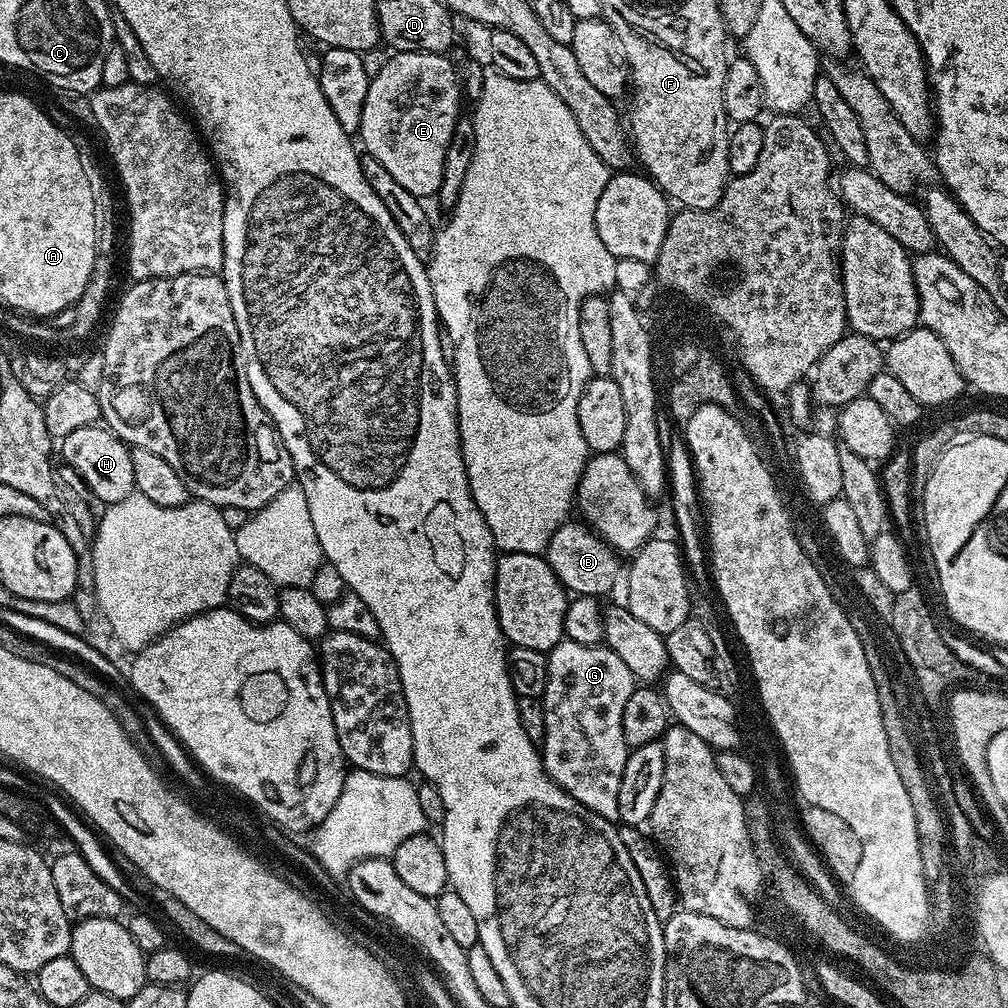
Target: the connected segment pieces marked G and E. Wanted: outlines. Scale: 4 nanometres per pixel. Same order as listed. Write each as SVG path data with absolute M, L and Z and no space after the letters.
M565 638L547 653L547 658L548 677L542 697L546 714L546 734L542 745L546 774L591 812L613 822L619 821L618 790L622 787L622 770L626 770L630 751L626 738L622 738L622 710L626 710L630 694L634 694L638 687L636 676L630 674L630 666L626 666L614 650L598 644L582 646L582 642Z
M398 52L389 55L389 60L381 66L380 69L375 69L374 75L369 79L368 89L366 90L366 106L362 106L362 126L358 133L359 143L364 143L363 151L367 155L378 158L378 162L382 162L382 166L386 166L386 170L390 170L390 175L393 176L396 181L406 186L406 190L410 190L410 194L421 198L435 197L439 190L439 184L442 182L443 162L446 159L446 150L450 146L451 135L454 134L455 124L457 120L462 116L460 111L460 96L462 97L462 80L458 75L458 68L451 64L447 59L447 55L438 52Z

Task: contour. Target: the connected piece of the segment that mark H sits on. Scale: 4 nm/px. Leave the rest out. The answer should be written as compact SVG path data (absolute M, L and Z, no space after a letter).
M95 423L82 430L74 430L74 434L66 434L66 438L59 441L58 452L64 455L63 463L74 468L84 480L89 493L97 501L101 500L101 505L117 504L133 495L136 483L132 451L129 445L112 433L111 428Z

